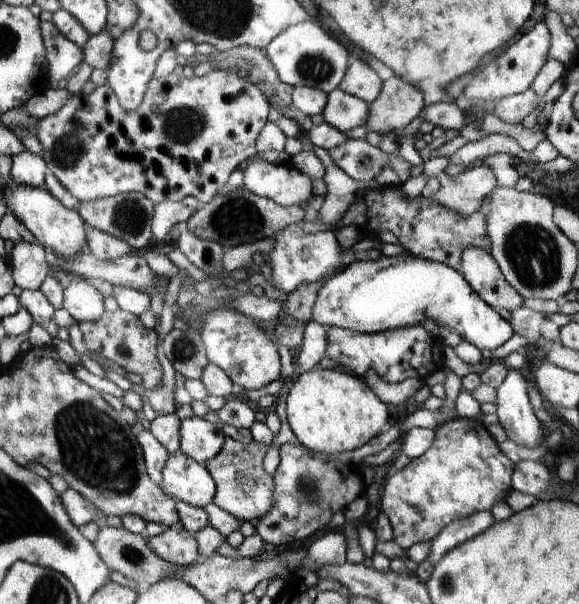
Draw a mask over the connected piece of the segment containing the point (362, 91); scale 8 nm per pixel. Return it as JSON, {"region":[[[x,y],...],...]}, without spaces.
{"region":[[[357,59],[346,69],[338,89],[346,94],[358,97],[368,104],[376,104],[378,95],[382,94],[382,85],[383,81],[378,77],[376,71],[369,68],[364,61]]]}

